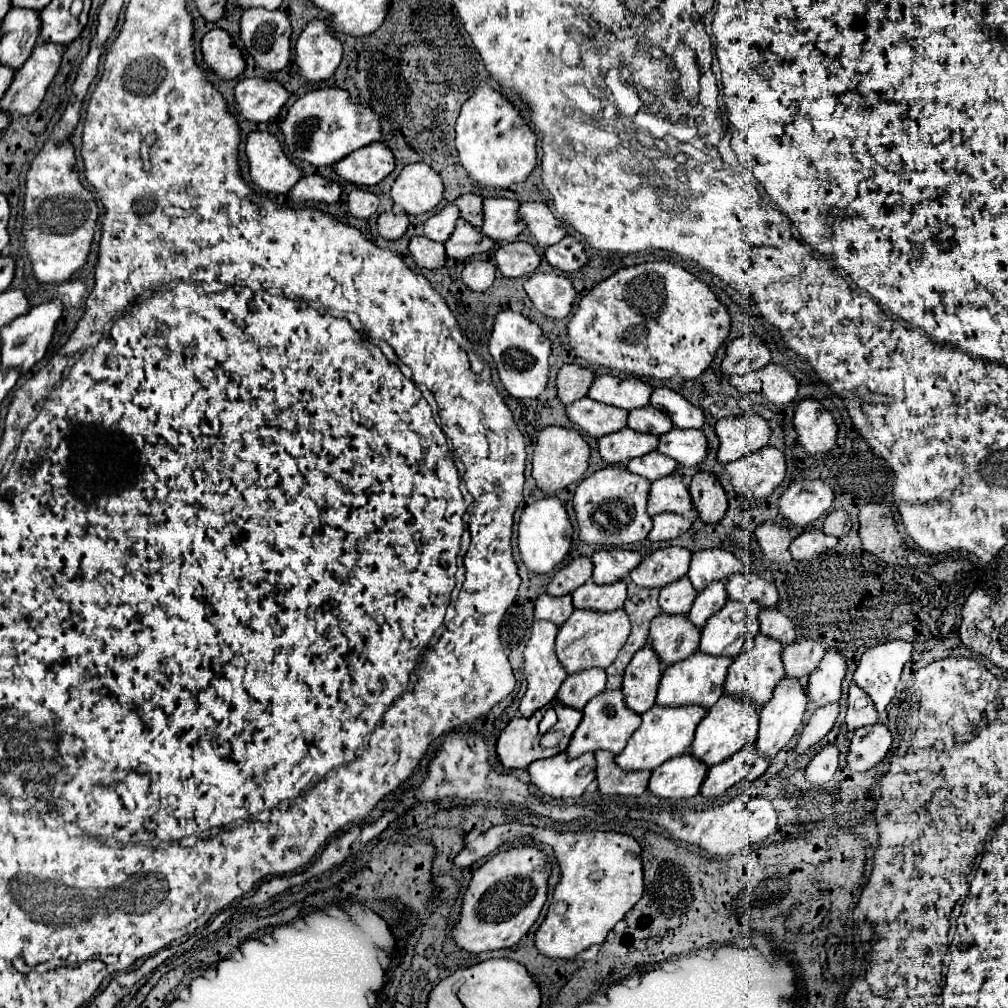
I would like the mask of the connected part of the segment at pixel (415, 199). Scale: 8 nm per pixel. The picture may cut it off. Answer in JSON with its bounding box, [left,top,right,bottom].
[390,163,442,215]

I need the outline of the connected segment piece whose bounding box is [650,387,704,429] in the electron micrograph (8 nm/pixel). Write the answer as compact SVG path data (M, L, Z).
M668 387L654 389L650 405L664 411L676 429L700 429L704 425L704 413Z

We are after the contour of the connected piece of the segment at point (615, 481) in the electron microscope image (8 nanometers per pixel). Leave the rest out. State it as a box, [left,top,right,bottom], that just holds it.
[574,467,652,547]

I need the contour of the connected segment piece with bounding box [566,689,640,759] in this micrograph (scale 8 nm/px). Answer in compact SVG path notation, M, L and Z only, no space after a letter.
M608 689L602 691L602 695L596 695L596 699L588 701L588 707L584 707L582 713L584 713L582 723L574 731L574 737L566 749L568 759L576 759L584 753L594 753L600 749L606 749L606 751L618 755L626 747L626 741L630 739L630 735L640 725L640 717L634 711L628 711L624 707L622 691L608 691Z

